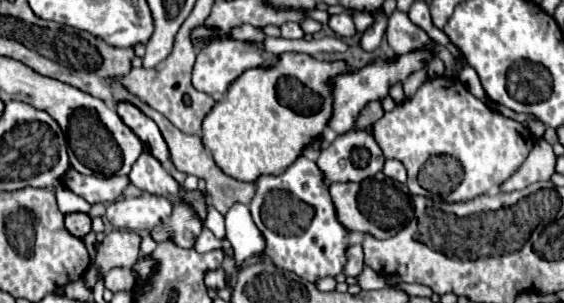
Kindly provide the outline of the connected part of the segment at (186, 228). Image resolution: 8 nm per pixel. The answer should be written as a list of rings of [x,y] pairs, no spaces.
[[[177,204],[175,216],[171,216],[169,222],[165,222],[165,224],[155,226],[155,230],[151,230],[151,238],[155,242],[163,242],[167,238],[173,238],[177,246],[193,248],[201,230],[203,230],[203,224],[199,218],[195,218],[193,210],[185,204]]]

